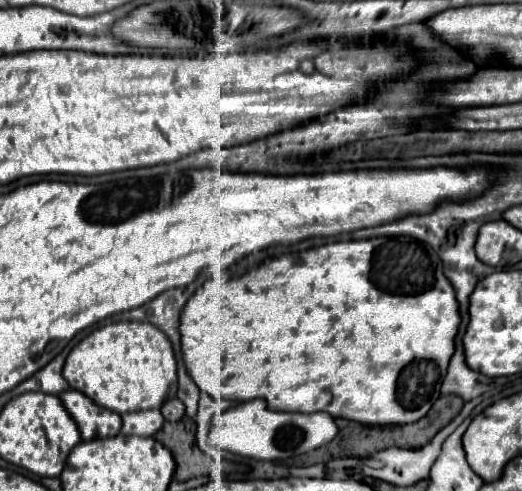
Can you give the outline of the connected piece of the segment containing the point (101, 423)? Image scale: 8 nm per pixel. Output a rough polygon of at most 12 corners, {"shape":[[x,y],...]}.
{"shape":[[82,392],[62,400],[82,440],[116,436],[120,414],[94,404]]}

